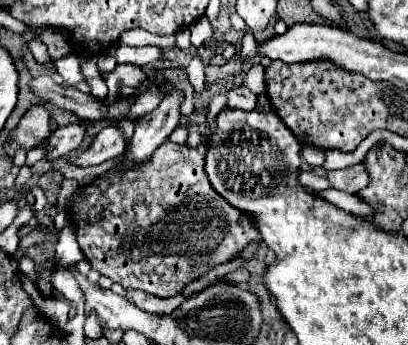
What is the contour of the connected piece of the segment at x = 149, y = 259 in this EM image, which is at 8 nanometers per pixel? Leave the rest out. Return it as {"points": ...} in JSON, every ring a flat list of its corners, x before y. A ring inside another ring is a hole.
{"points":[[167,140,153,152,151,160,135,164,127,172,105,172,95,182,75,192,75,200,67,208,67,216,77,224,77,242,93,270,113,282,119,282,123,288,171,298,177,296,185,284,199,278,209,268,235,258,245,244,257,240,255,222,251,222,247,214,239,214,235,206,211,190,203,158,205,154,201,148,173,144]]}

